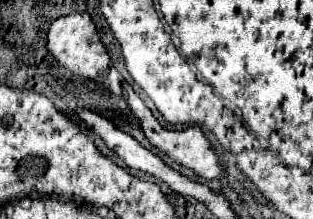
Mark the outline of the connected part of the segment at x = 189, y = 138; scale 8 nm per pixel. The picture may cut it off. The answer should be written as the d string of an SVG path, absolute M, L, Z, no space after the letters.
M152 119L152 129L142 125L148 141L164 151L170 159L178 161L182 167L192 169L202 179L220 177L218 157L210 149L208 139L200 131L200 127L188 127L184 131L164 129L156 119Z

